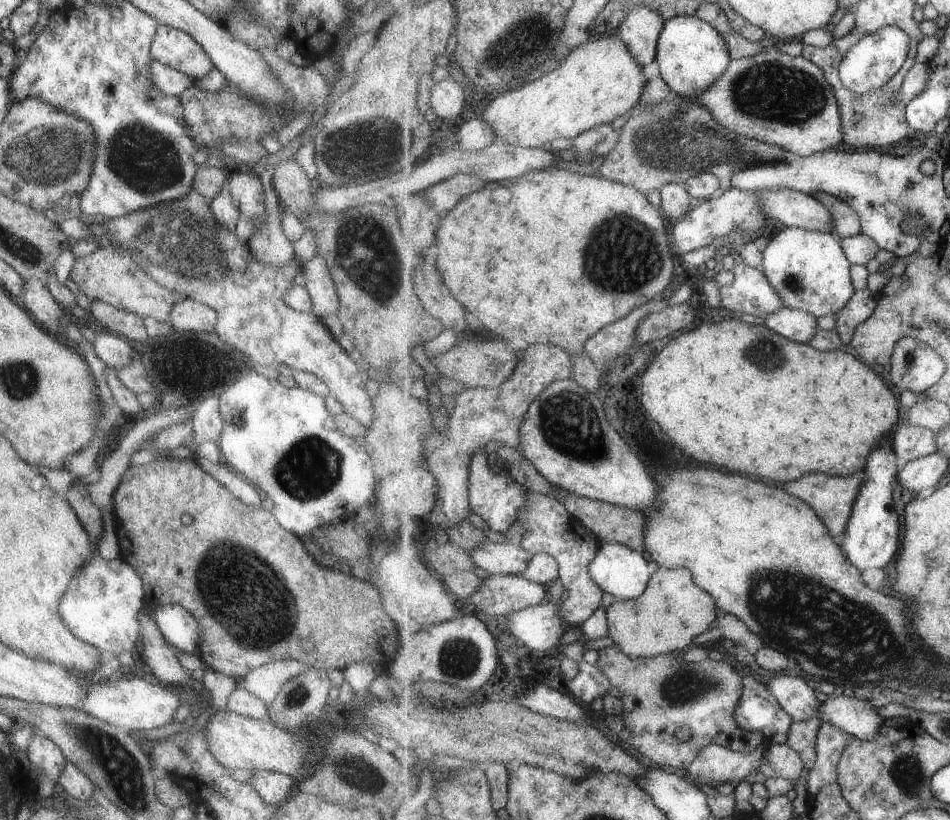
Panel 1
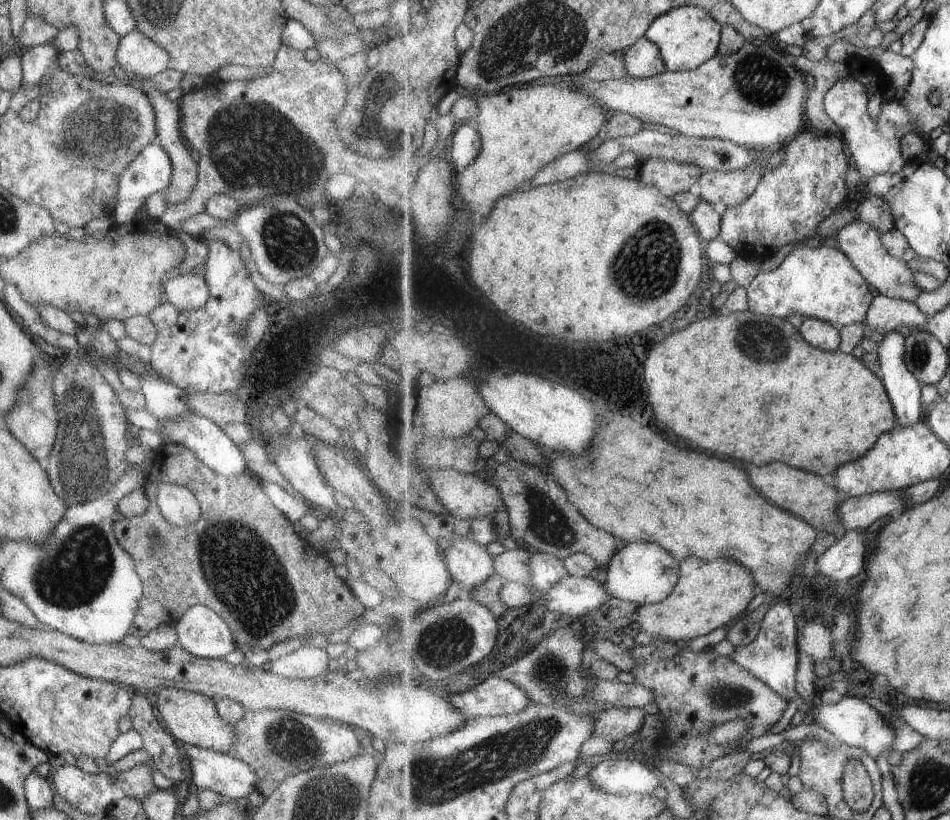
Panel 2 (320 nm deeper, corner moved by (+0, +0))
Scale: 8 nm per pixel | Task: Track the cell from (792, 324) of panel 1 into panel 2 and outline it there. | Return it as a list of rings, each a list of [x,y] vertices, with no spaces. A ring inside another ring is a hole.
[[[806,317],[800,326],[801,334],[808,343],[823,351],[838,352],[842,343],[840,328],[813,317]]]

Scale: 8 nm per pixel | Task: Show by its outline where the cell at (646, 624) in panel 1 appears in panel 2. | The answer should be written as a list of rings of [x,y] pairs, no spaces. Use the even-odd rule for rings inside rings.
[[[687,558],[680,565],[681,578],[673,594],[663,602],[639,607],[637,629],[648,632],[652,638],[684,645],[716,628],[728,627],[747,612],[760,588],[753,571],[731,558],[712,561]]]

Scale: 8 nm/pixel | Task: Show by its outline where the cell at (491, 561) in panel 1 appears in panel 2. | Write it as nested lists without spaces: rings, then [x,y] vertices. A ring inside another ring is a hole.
[[[533,551],[532,553],[533,589],[547,592],[553,585],[571,576],[566,561],[555,554]]]

